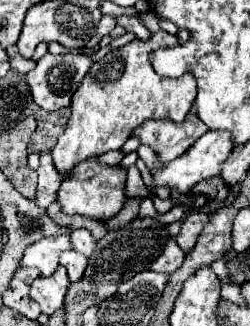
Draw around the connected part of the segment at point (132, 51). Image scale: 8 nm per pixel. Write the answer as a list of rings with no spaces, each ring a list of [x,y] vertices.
[[[159,29],[149,41],[133,41],[121,49],[113,49],[101,61],[93,63],[91,71],[85,75],[71,99],[71,117],[65,125],[65,131],[51,149],[55,169],[63,177],[69,177],[73,167],[87,157],[121,149],[131,137],[133,129],[137,129],[143,121],[171,119],[181,123],[185,119],[197,95],[195,77],[189,73],[177,79],[159,77],[149,61],[151,51],[175,45],[179,45],[177,37]]]

